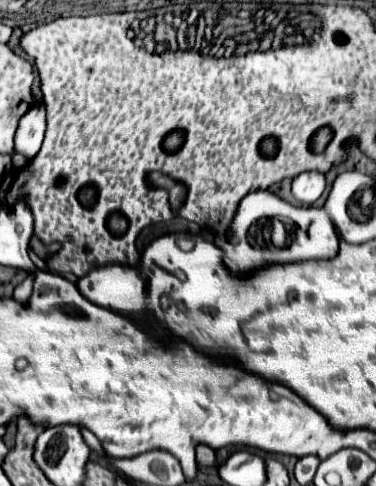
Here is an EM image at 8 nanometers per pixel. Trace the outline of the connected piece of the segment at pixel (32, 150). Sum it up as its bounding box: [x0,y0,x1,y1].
[17,104,45,158]

